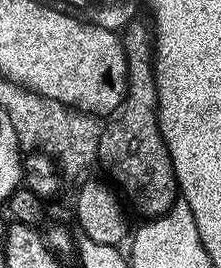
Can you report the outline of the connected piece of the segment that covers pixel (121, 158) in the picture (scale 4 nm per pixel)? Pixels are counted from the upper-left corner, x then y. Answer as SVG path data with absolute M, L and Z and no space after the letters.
M133 20L121 32L127 63L127 93L122 108L110 121L112 124L108 123L101 134L97 164L115 179L114 187L121 190L128 205L131 203L143 215L141 217L152 218L165 214L174 206L179 196L179 183L159 125L153 28L150 23Z

